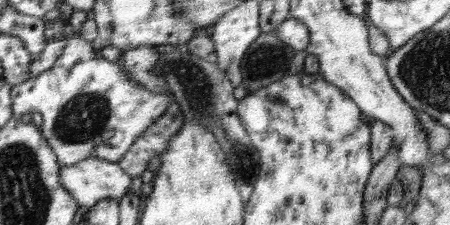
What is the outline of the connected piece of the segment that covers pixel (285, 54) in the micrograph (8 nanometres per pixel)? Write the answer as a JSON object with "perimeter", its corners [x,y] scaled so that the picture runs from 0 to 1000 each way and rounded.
{"perimeter":[[[580,147],[531,284],[544,396],[558,413],[631,347],[658,231],[609,147]]]}

